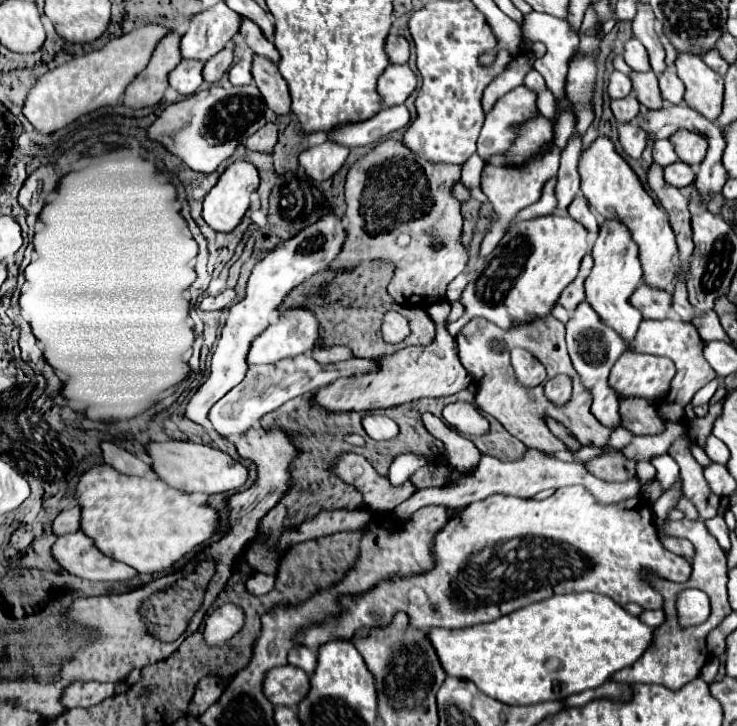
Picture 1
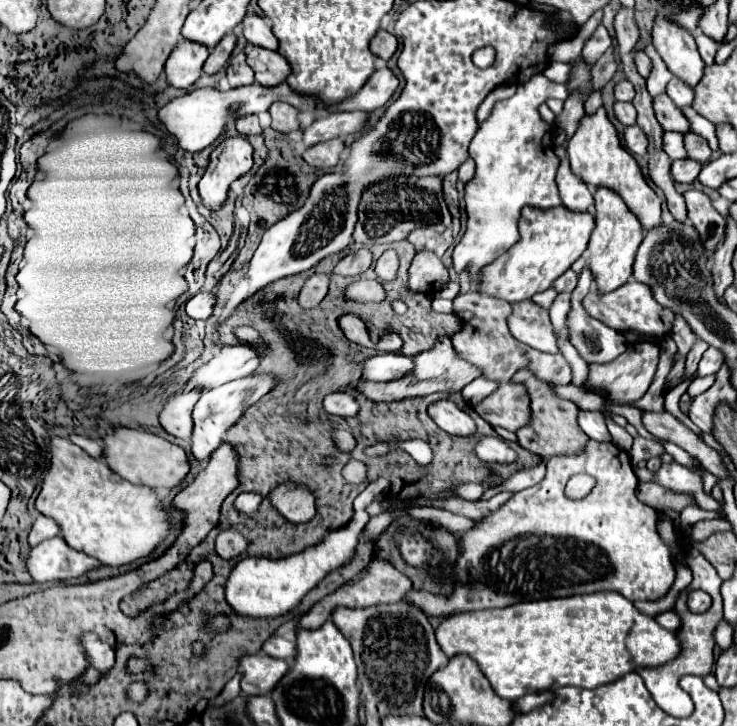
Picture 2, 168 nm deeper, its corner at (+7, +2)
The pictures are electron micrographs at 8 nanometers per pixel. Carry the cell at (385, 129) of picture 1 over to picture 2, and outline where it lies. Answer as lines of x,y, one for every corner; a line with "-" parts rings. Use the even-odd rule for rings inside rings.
328,113
324,117
318,117
312,125
308,125
302,133
302,143
306,147
312,147
316,143
340,137
340,135
352,135
362,131
366,125
366,113

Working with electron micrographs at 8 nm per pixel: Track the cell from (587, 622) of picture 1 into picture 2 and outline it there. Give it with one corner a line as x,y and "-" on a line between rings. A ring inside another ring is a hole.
616,591
574,595
562,599
542,599
516,603
502,609
482,609
456,613
440,623
436,639
444,653
468,653
480,665
482,673
490,679
494,691
508,701
516,701
526,693
550,691
554,687
584,687
596,689
608,685
638,667
660,667
676,659
680,653
680,639
676,633
662,629
650,615
640,613
634,603

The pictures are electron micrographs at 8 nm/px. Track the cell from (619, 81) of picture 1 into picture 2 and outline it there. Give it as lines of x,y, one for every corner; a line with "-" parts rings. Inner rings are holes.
626,79
614,87
616,101
632,101
634,99
634,85

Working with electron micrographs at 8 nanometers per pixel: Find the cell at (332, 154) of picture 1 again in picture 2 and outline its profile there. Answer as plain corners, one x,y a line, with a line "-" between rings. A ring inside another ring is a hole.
330,139
330,141
318,143
310,149
306,149
302,157
304,157
306,163
310,163
314,167
332,169
332,167
338,165
342,151
344,151
344,141
342,139

